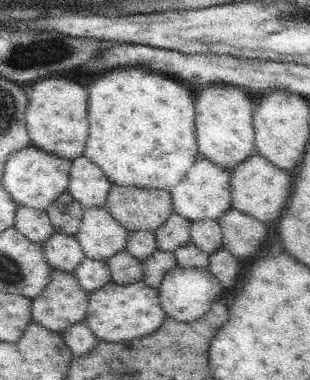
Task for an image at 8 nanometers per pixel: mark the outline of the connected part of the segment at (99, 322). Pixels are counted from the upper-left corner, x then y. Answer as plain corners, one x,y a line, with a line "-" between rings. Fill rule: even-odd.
142,279
128,286
110,281
100,291
92,293
85,321
99,341
124,343
152,335
167,318
160,305
159,289
148,287

